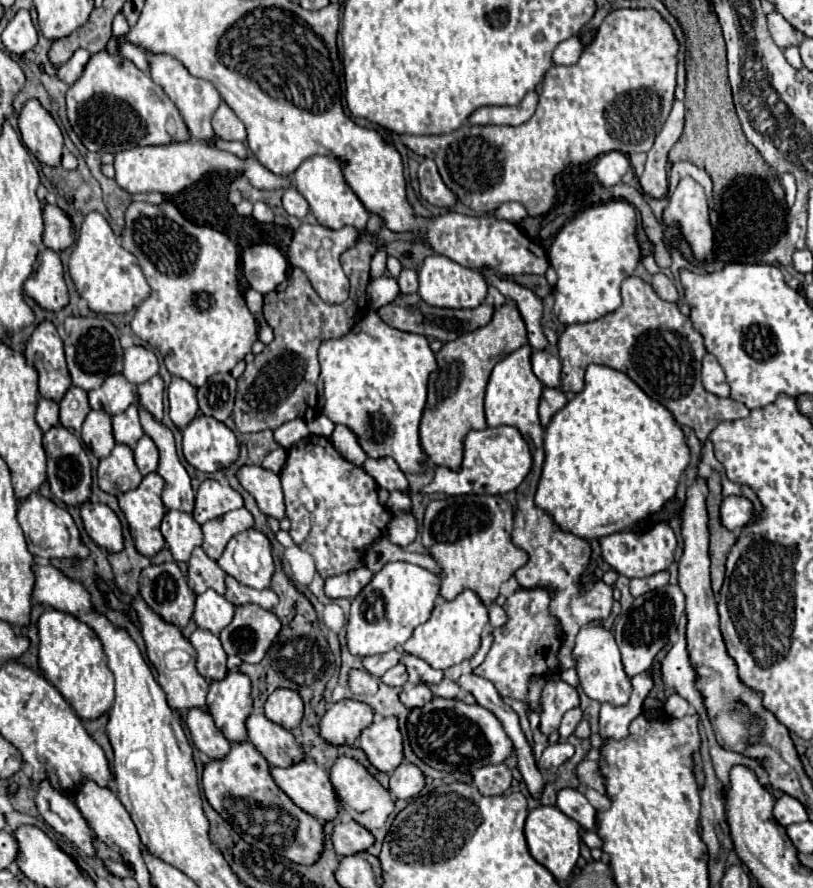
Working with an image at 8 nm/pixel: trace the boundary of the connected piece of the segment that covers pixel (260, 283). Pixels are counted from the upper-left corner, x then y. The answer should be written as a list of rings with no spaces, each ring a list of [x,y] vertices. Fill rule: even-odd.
[[[254,244],[242,254],[242,266],[250,286],[260,294],[268,294],[286,280],[288,260],[274,244]]]

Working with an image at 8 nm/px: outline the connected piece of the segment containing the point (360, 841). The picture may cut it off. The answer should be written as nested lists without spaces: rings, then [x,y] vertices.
[[[336,822],[332,834],[332,848],[338,856],[352,856],[368,850],[374,844],[374,836],[358,822]]]

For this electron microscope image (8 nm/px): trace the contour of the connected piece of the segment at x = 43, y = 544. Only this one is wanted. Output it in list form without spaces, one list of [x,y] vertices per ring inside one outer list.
[[[44,498],[44,506],[32,506],[32,504],[20,504],[18,506],[18,524],[22,532],[28,538],[28,550],[38,560],[52,560],[52,558],[76,558],[86,560],[90,550],[82,544],[80,532],[72,520],[72,516],[64,510],[60,510],[54,502],[48,502]]]

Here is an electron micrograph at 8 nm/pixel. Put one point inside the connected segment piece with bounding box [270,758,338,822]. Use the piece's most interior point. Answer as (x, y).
(308, 785)

